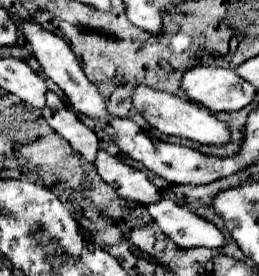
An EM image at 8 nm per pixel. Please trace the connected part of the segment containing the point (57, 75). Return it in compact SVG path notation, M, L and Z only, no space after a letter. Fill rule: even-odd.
M30 20L30 22L20 22L20 30L22 30L22 34L26 36L26 40L32 44L34 56L36 56L36 60L40 62L44 74L46 74L50 80L54 80L54 82L66 92L66 96L68 96L68 100L70 100L70 106L72 106L76 112L84 114L84 116L96 118L96 120L100 120L100 122L104 122L104 124L110 124L112 116L110 116L108 110L106 110L106 102L104 102L102 94L100 94L98 88L88 80L88 76L86 76L84 70L82 70L80 60L74 56L74 52L70 50L70 46L68 46L58 34L48 32L48 30L42 30L40 24L36 24L34 20Z

